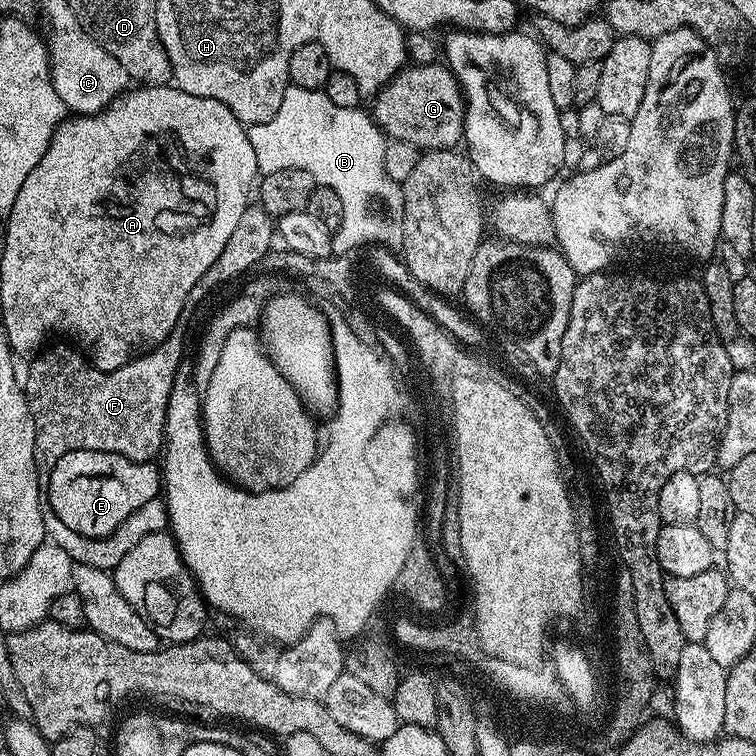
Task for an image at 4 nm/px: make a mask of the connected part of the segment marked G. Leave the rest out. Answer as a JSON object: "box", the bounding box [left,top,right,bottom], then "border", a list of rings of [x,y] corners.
{"box":[370,62,464,152],"border":[[[437,62],[435,64],[420,65],[412,64],[411,66],[405,66],[400,69],[400,72],[391,80],[389,84],[385,84],[374,97],[374,103],[376,105],[370,108],[371,115],[374,117],[377,124],[380,126],[380,131],[384,133],[385,137],[392,140],[401,140],[402,142],[408,142],[410,145],[418,148],[419,150],[427,150],[430,152],[436,152],[440,148],[455,149],[457,145],[463,141],[464,138],[464,91],[460,89],[460,83],[456,81],[456,75],[454,75],[449,68],[443,63]]]}

